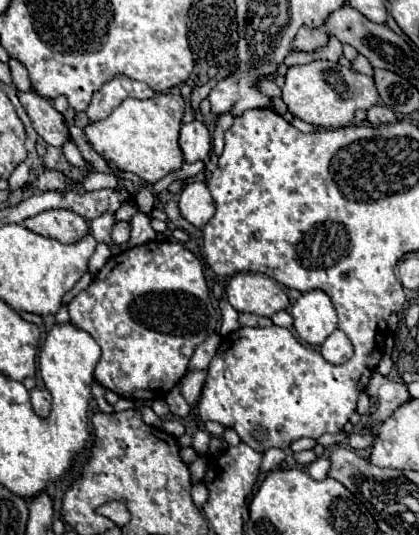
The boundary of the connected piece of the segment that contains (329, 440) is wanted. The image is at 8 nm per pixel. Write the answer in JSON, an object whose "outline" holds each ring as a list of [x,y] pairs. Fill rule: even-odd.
{"outline":[[[342,430],[342,432],[338,432],[338,434],[324,434],[324,436],[320,436],[318,438],[318,444],[322,444],[322,446],[334,446],[334,444],[340,444],[340,442],[344,442],[348,438],[348,434]]]}

